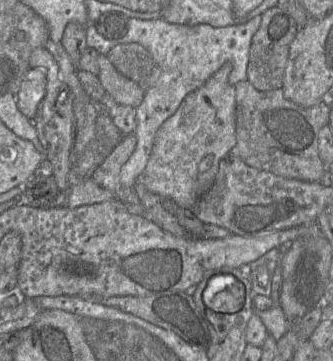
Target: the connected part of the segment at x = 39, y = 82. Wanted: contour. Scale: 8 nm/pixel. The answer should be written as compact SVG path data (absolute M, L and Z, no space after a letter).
M42 68L30 69L16 94L19 111L33 121L37 108L46 94L47 77Z

